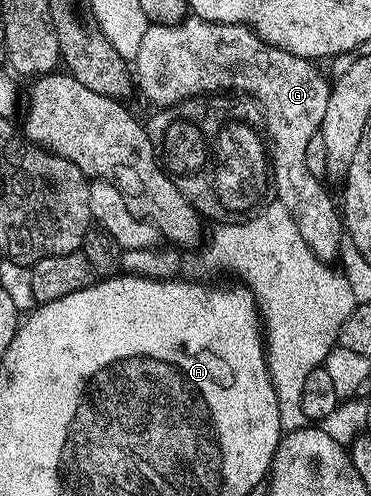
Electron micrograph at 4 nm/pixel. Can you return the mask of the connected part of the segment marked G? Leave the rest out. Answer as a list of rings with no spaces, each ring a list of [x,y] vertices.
[[[189,16],[184,21],[174,24],[173,26],[154,26],[149,25],[146,36],[142,36],[142,44],[138,44],[138,52],[134,59],[134,78],[138,83],[138,90],[145,94],[150,101],[153,102],[153,107],[165,108],[168,103],[176,102],[176,98],[184,97],[187,93],[196,93],[196,90],[204,90],[207,87],[222,87],[222,86],[235,86],[243,87],[246,90],[252,91],[253,94],[260,94],[260,98],[263,99],[265,110],[268,111],[269,125],[272,131],[273,146],[275,146],[275,158],[276,158],[276,174],[277,182],[279,182],[278,201],[281,201],[286,206],[287,210],[292,211],[292,217],[298,224],[298,233],[305,240],[305,244],[310,251],[318,258],[318,260],[332,264],[339,259],[340,256],[340,244],[342,241],[342,226],[338,221],[338,206],[332,203],[330,195],[324,191],[324,182],[321,179],[315,178],[310,172],[310,168],[306,168],[306,146],[310,142],[310,136],[320,133],[320,125],[322,124],[322,116],[326,116],[326,100],[330,96],[332,87],[329,79],[324,79],[320,75],[320,70],[315,61],[303,58],[302,56],[294,56],[290,52],[286,52],[282,48],[277,46],[271,46],[269,42],[263,42],[255,32],[249,27],[241,24],[235,26],[234,24],[222,24],[221,22],[211,22],[210,20],[202,20],[195,16]]]

